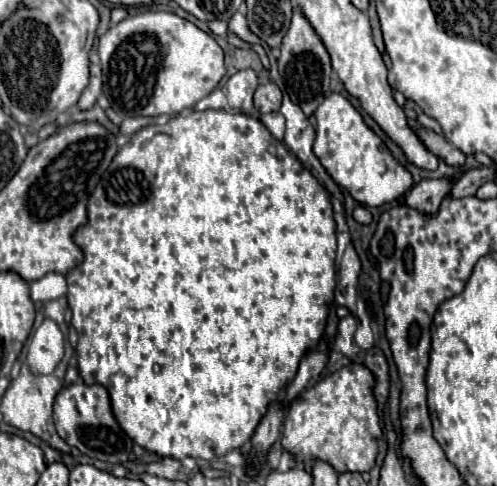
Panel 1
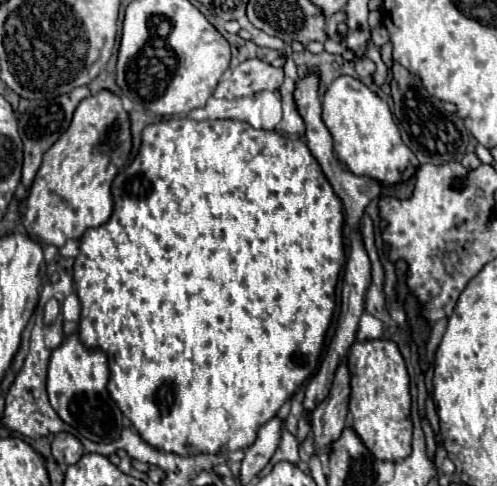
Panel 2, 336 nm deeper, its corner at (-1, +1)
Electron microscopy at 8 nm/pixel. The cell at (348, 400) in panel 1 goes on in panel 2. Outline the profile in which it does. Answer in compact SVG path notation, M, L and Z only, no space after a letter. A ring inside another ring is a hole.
M366 339L356 341L348 353L348 367L352 375L352 395L350 413L354 417L354 431L360 435L364 445L374 453L376 459L400 461L412 451L412 419L410 419L410 377L400 355L400 349L390 339Z

